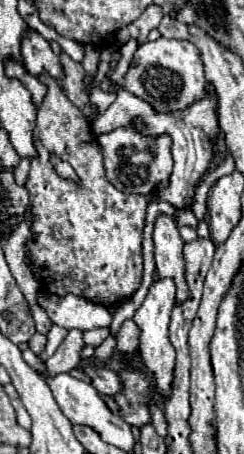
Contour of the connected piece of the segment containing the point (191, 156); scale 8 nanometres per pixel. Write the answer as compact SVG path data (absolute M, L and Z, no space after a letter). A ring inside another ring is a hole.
M211 84L205 86L205 92L207 94L201 100L193 102L185 110L155 112L149 102L137 98L135 94L131 94L127 90L121 90L121 92L117 92L117 98L107 108L107 112L101 114L93 122L93 130L95 132L111 132L111 130L121 128L121 126L131 126L131 120L139 120L137 128L145 136L161 136L161 134L169 134L171 136L171 140L173 140L173 146L171 146L173 172L169 176L167 186L153 190L151 198L173 204L177 208L177 212L191 208L191 202L193 202L193 196L195 196L195 188L197 188L201 176L209 170L209 164L213 162L213 140L219 136L217 94L215 94L215 88Z

